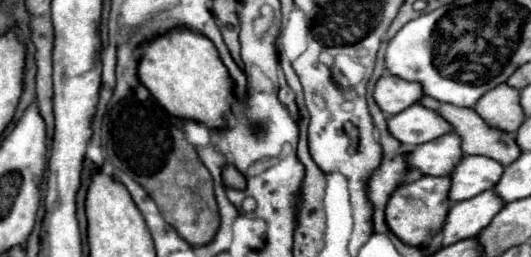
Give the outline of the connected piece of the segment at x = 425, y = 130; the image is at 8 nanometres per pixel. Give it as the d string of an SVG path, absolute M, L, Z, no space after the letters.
M418 102L388 118L388 128L402 144L424 144L452 132L452 124L448 120Z

